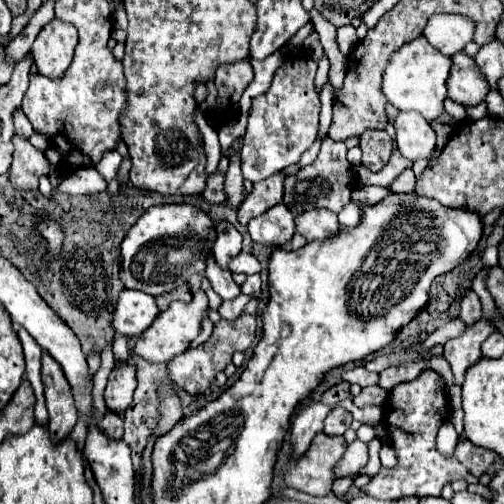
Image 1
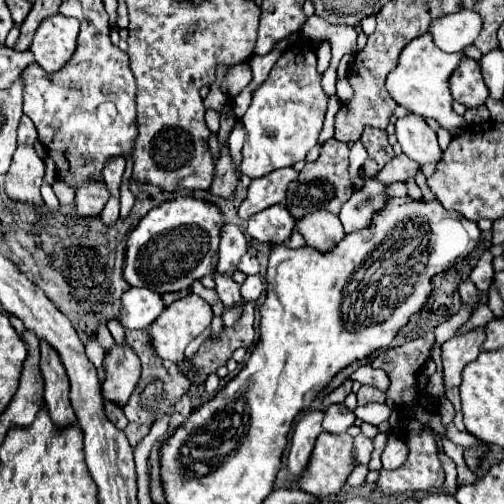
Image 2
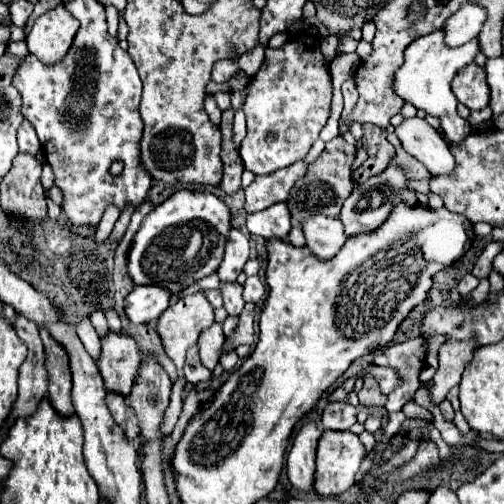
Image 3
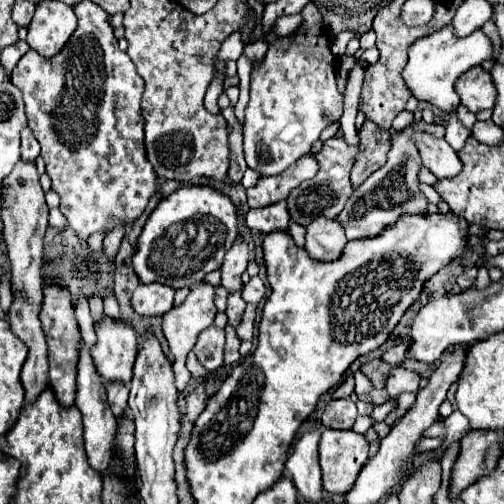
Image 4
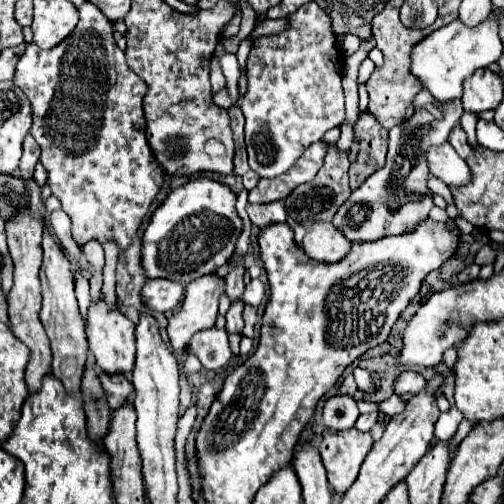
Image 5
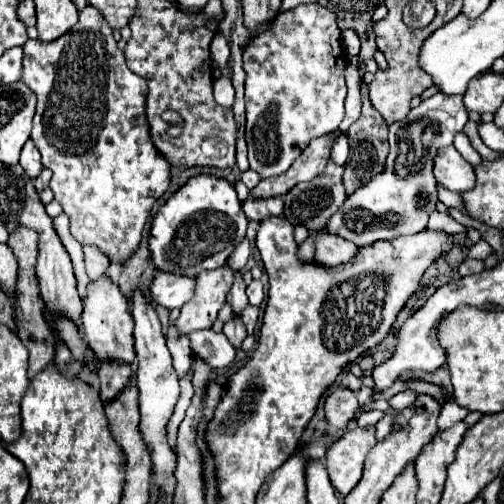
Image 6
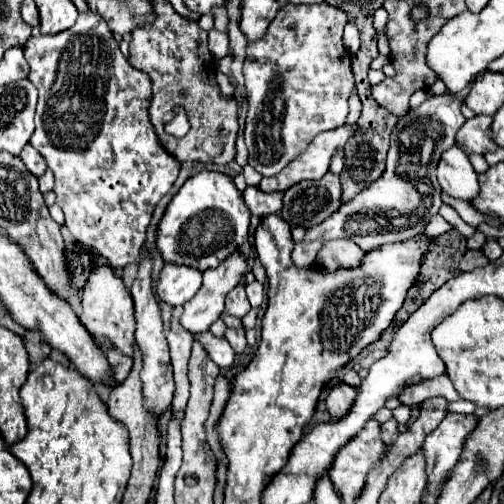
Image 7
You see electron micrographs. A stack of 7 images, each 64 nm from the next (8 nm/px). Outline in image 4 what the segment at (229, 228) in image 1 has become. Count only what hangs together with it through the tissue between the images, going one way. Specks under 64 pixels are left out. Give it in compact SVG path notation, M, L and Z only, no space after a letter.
M238 236L238 240L232 244L232 248L226 252L224 256L224 264L220 268L222 272L222 286L228 292L238 292L242 290L242 272L246 270L248 264L248 244L244 242L244 238Z

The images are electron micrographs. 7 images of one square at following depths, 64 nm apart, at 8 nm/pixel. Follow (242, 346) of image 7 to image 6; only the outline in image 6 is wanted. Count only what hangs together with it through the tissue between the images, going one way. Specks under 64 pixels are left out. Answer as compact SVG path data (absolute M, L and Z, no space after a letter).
M234 314L232 320L228 320L228 322L224 324L224 334L226 334L228 340L232 342L232 346L234 346L236 350L240 350L240 344L242 344L242 340L246 338L246 328L244 328L242 318Z

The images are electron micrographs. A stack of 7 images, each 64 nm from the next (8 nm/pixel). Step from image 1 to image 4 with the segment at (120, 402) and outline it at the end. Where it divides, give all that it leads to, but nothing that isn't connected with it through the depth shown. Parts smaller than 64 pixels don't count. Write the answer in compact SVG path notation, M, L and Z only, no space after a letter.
M104 316L104 320L96 324L96 336L98 342L90 348L96 370L106 382L128 384L138 354L136 332L130 324Z

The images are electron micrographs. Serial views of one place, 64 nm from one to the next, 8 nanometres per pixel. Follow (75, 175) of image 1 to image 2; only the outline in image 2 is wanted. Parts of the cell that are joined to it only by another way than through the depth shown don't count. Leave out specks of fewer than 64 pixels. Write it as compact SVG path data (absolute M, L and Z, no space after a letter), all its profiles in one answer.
M56 180L56 182L52 184L52 188L54 188L54 194L58 196L60 204L72 204L72 202L74 202L74 192L76 192L76 188L72 188L72 184L64 184L64 182Z

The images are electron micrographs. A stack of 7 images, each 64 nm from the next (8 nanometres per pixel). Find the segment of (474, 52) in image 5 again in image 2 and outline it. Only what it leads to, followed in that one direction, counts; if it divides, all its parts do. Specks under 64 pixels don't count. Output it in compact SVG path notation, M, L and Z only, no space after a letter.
M430 34L418 36L416 40L406 44L404 50L400 52L396 68L386 78L386 90L398 106L410 110L412 114L434 118L442 128L446 128L452 136L456 136L460 130L464 130L466 120L452 110L452 96L450 96L448 80L454 68L460 64L462 56L464 52L446 54L440 48L436 48Z

